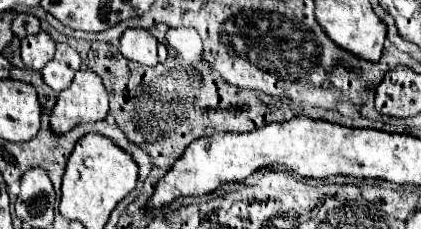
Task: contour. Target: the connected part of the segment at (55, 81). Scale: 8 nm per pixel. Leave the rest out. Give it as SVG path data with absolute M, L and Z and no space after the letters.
M58 43L54 57L46 63L46 67L40 73L42 73L44 83L52 91L60 93L62 89L66 89L70 85L72 77L76 75L76 71L80 67L82 67L80 55L72 47L68 47L66 43Z

